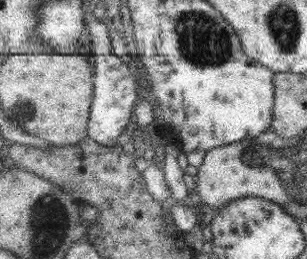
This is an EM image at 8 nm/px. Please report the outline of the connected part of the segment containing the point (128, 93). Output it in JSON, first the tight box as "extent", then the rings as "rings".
{"extent":[88,52,139,147],"rings":[[[112,52],[94,55],[92,59],[95,61],[95,100],[90,112],[88,136],[105,146],[112,147],[119,144],[122,132],[133,118],[133,106],[135,102],[139,102],[135,73],[127,63],[121,62],[121,58]]]}

